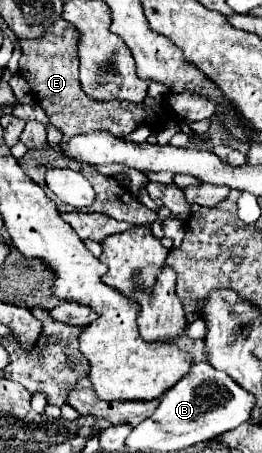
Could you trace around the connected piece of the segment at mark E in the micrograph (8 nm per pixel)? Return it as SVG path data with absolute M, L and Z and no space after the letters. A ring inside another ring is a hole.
M62 18L54 22L42 38L32 42L26 52L34 54L36 60L24 60L20 74L30 84L36 102L44 108L50 122L58 126L64 136L74 136L90 130L108 130L124 138L140 126L140 120L144 126L154 128L154 116L164 118L164 106L154 102L154 108L150 108L152 100L142 102L142 108L148 106L148 110L140 110L140 104L136 102L118 102L118 98L112 98L110 102L92 102L92 98L86 98L78 82L78 30L74 30L70 22Z

